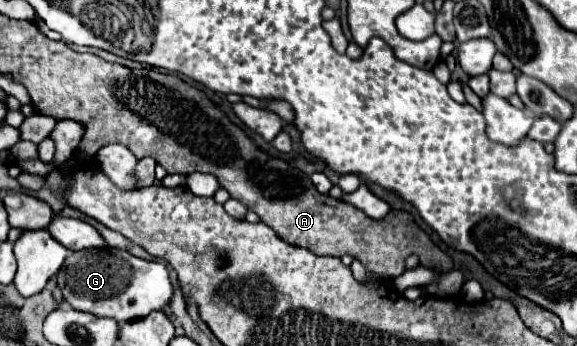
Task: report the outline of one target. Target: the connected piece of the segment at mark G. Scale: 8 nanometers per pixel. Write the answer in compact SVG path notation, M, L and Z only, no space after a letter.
M84 249L70 251L56 275L62 297L76 311L96 317L112 317L118 323L136 321L152 311L164 311L172 301L172 281L168 269L160 261L144 261L122 249Z

